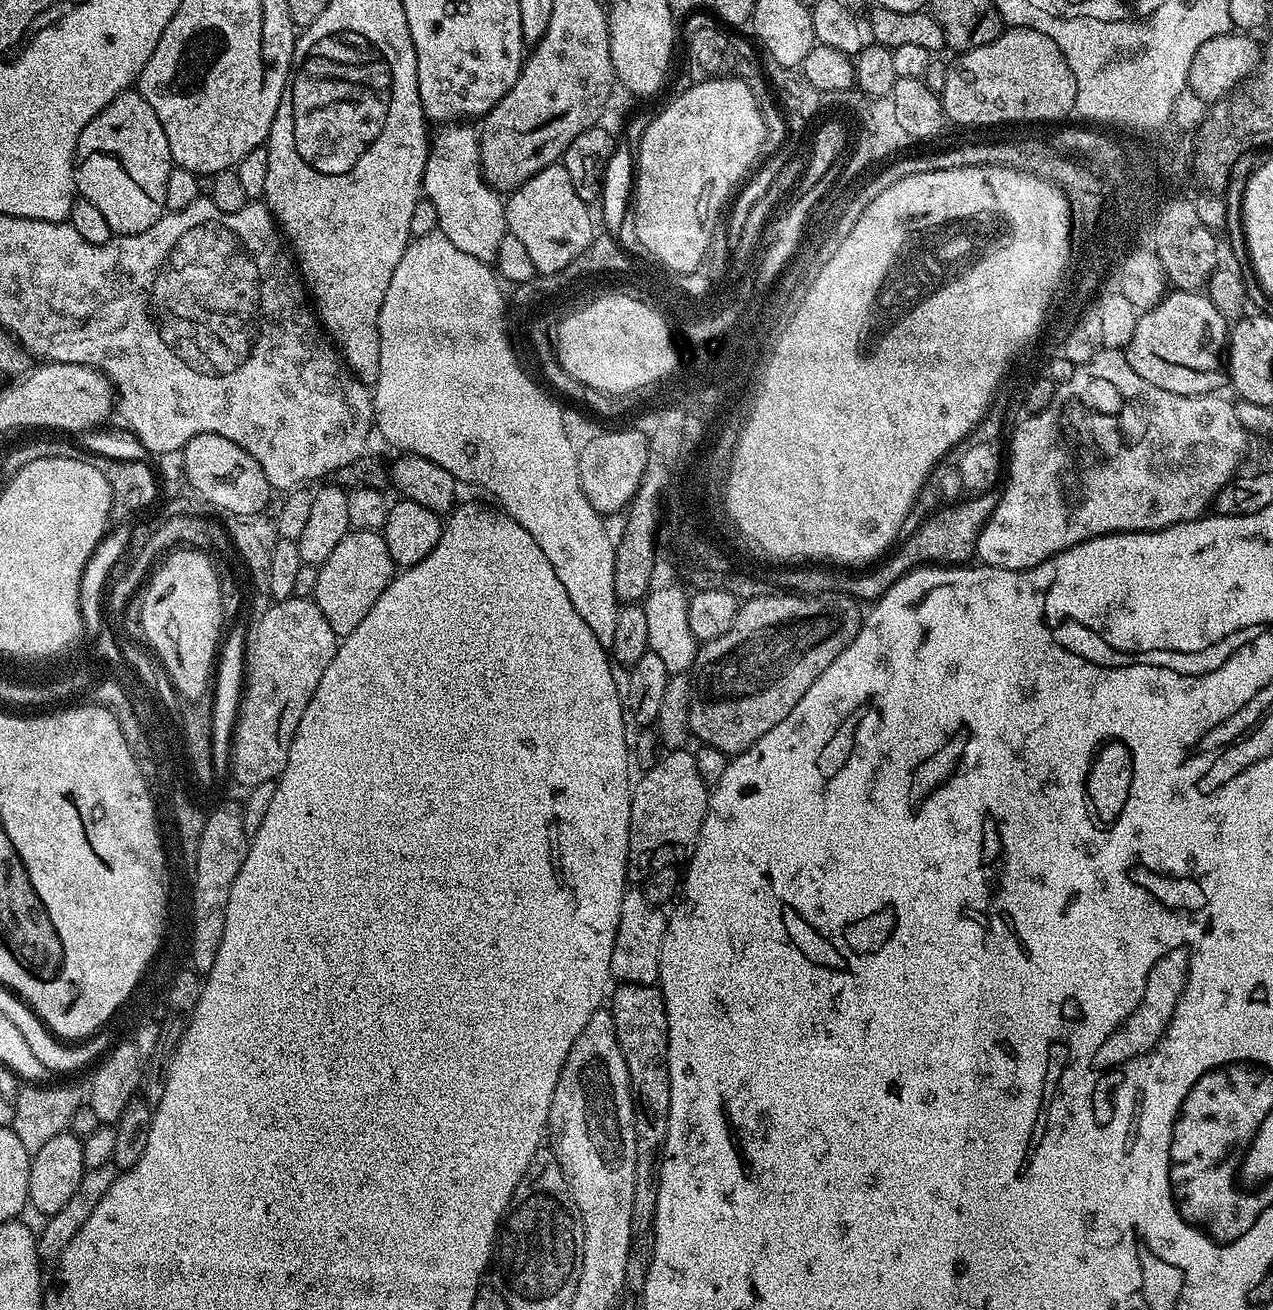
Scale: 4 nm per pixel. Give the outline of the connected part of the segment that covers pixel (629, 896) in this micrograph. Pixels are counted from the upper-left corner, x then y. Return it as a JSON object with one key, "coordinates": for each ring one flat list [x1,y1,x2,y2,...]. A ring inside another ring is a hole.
{"coordinates":[[639,887,627,889,622,898,622,914,618,918,618,934,614,938,614,950,610,954,612,976,620,984,655,985,660,978,660,951,664,931,668,928,665,913,651,904]]}

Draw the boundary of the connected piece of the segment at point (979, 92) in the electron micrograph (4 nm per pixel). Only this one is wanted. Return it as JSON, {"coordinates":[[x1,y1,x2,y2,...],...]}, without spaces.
{"coordinates":[[1008,28,1001,32,994,42,986,42,986,46,978,46,969,52,959,53,953,64,947,65,946,86,942,93,945,117,956,124,1020,124,1023,120,1060,120,1063,116,1071,117,1076,104,1076,79,1066,62,1064,55,1052,38,1033,28]]}

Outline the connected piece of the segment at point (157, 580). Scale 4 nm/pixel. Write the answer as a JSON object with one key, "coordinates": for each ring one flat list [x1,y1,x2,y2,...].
{"coordinates":[[200,550,169,551,139,597,143,639,167,672,177,696,188,702,209,695,222,641,220,627,226,624,222,618,221,577,216,576,215,566,206,557]]}

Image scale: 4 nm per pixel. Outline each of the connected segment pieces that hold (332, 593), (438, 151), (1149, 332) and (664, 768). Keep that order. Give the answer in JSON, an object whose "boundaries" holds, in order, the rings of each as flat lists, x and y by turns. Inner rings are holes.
{"boundaries":[[[350,530,342,538,342,542,334,546,334,554,330,554,330,558,319,565,314,599,337,638,349,636,358,627,358,622,362,622,362,618,370,614,370,606,374,606,374,602,382,598,382,590,390,586,397,571,396,564,390,558,390,550,379,531]],[[449,122,430,140,426,166,424,167,423,195,434,202,438,210,438,231,458,250,491,265,498,254,502,238,509,235,504,217,505,201,501,193,484,183,480,171,480,133,468,122]],[[1172,290,1137,319,1134,338,1128,343,1126,355,1134,374,1146,378,1150,386,1158,386,1158,390,1170,390,1170,394,1207,396,1220,390,1223,384,1225,387,1226,368,1222,363,1222,357,1226,352,1229,335,1229,321,1203,291]],[[668,750,661,755,653,768,647,769,640,781,635,781,630,806,630,834,628,835,628,880,642,882,654,870,680,866,696,849,702,822,708,813,709,785,698,774,698,762,688,750]]]}

